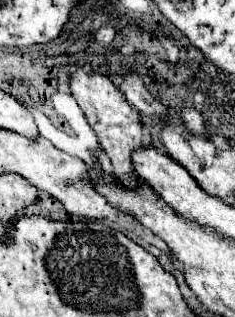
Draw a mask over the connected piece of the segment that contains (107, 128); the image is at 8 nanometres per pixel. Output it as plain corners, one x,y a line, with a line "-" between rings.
81,70
75,72
73,78
71,78
71,94
75,96
77,104
85,112
89,126
99,136
99,144
105,150
105,154
109,156
117,180
125,188
135,190
139,186
139,176
135,174
131,154
135,150
147,146
145,134
143,134
143,126
141,126
141,120
139,120
139,114
133,110
131,104
125,102
125,96
113,86
113,82
107,76
101,76
101,74
95,74
95,72
91,72
91,74
85,74

